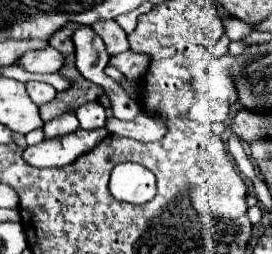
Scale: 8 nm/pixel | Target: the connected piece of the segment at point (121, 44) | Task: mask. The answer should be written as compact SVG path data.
M101 20L93 24L93 30L103 38L107 52L113 54L121 54L125 50L129 50L129 42L127 42L127 34L125 30L115 22L115 20Z

